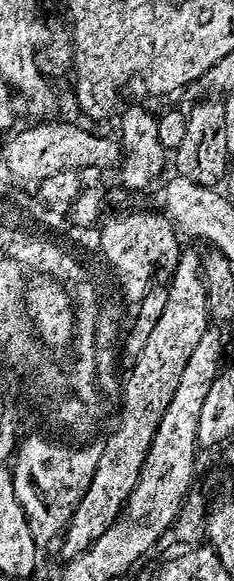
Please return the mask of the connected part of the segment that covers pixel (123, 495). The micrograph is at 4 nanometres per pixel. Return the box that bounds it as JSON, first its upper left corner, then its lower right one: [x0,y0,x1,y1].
[59,248,210,559]

